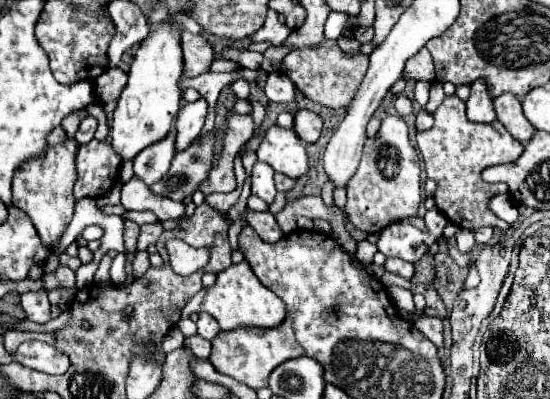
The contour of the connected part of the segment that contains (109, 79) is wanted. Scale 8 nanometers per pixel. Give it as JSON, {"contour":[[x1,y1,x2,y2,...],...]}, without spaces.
{"contour":[[106,69,100,77,96,77,94,81,94,91,96,91,96,99,100,103,108,103,112,99,120,97,120,91,124,89,126,83,126,73,122,69]]}

